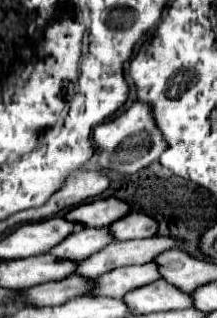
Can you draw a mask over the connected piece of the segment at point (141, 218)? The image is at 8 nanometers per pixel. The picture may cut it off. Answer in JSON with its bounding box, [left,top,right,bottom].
[111,213,157,241]

